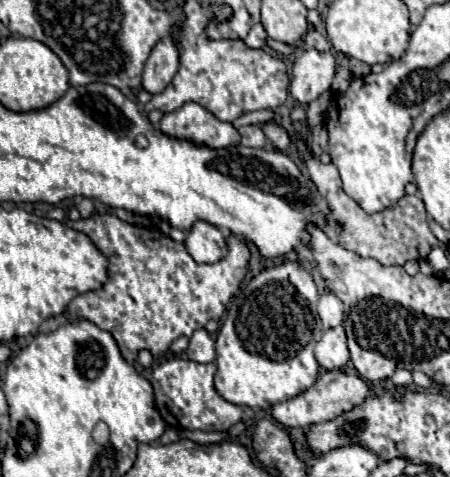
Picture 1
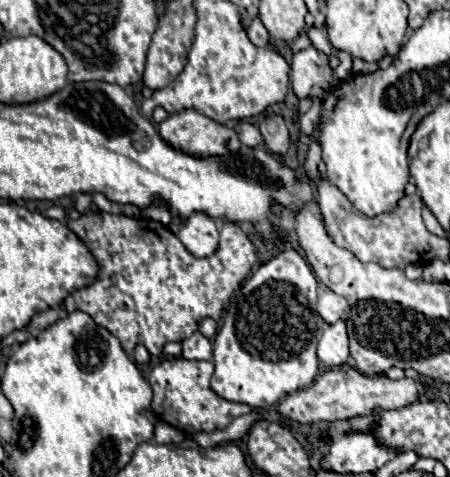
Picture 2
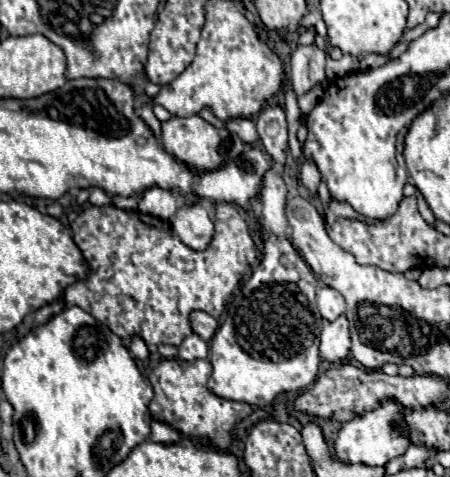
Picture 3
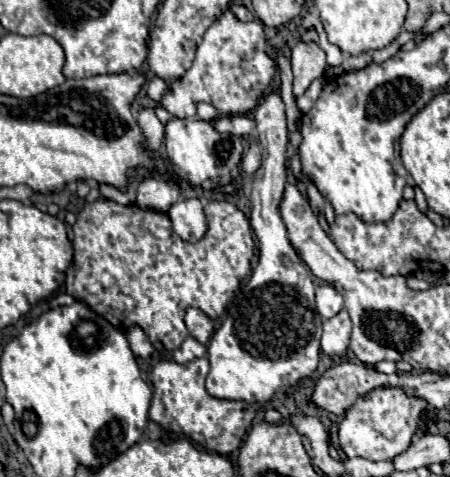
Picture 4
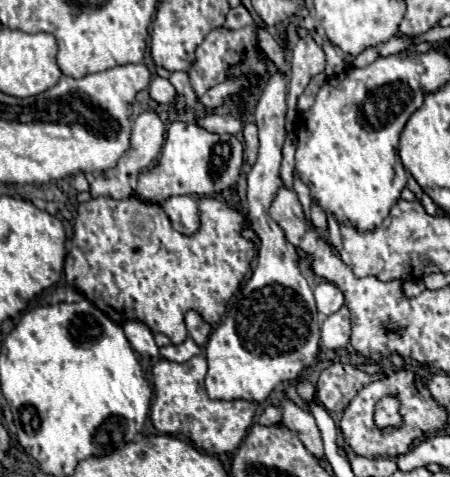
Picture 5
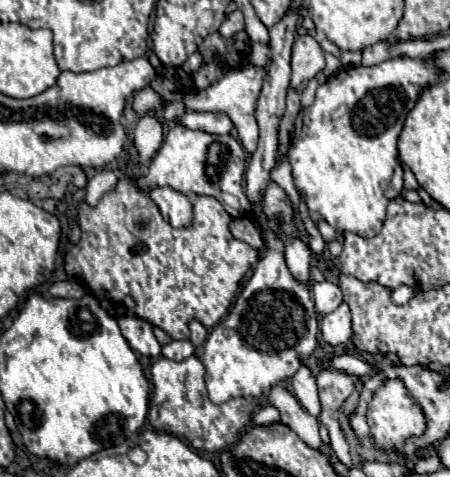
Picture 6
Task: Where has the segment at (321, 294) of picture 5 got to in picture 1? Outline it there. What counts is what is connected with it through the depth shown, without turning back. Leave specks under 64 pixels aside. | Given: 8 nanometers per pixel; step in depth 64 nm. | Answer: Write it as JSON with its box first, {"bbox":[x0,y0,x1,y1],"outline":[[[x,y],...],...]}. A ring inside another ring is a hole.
{"bbox":[318,294,344,330],"outline":[[[322,294],[320,302],[318,302],[318,316],[322,320],[324,330],[336,328],[342,324],[344,320],[344,306],[340,304],[340,300],[334,294]]]}

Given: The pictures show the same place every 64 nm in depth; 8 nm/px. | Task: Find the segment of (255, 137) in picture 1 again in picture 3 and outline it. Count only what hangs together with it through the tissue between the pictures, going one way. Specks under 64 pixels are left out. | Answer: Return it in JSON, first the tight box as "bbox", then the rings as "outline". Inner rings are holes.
{"bbox":[226,118,258,144],"outline":[[[236,118],[236,120],[230,120],[226,128],[228,128],[230,132],[236,132],[244,144],[256,144],[256,142],[258,142],[256,124],[254,124],[252,120],[248,120],[248,118]]]}

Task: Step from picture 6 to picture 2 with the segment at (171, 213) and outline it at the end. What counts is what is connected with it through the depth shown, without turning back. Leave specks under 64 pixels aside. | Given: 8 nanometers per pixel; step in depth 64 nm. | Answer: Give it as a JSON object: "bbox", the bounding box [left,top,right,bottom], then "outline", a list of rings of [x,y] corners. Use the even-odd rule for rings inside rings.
{"bbox":[178,212,220,258],"outline":[[[200,212],[180,224],[178,238],[196,258],[212,256],[220,244],[220,232],[216,228],[216,222],[210,216],[200,216]]]}

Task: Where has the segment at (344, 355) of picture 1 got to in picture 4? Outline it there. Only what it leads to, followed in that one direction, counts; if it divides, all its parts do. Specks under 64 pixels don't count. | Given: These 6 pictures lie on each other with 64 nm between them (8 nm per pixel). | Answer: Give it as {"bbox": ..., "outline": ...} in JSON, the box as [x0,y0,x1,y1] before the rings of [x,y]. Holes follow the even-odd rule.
{"bbox":[322,310,350,358],"outline":[[[342,310],[336,316],[324,320],[324,332],[322,332],[322,352],[330,358],[344,356],[350,346],[350,318],[348,312]]]}

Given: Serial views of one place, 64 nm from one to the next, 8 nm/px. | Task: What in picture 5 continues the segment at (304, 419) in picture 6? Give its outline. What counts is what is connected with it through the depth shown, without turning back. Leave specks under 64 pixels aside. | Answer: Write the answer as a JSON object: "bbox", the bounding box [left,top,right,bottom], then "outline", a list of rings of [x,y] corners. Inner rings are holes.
{"bbox":[282,402,324,458],"outline":[[[284,402],[282,406],[282,424],[294,430],[308,452],[312,452],[316,458],[324,458],[324,444],[320,428],[314,420],[314,416],[302,408],[298,408],[294,402]]]}

